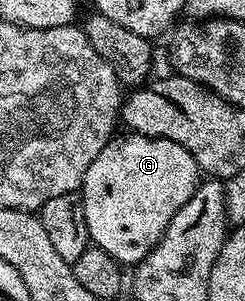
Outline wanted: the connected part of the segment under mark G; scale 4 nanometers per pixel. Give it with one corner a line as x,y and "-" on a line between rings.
119,134
88,165
80,196
89,242
123,265
137,265
160,241
172,217
192,197
200,182
198,162
176,141

